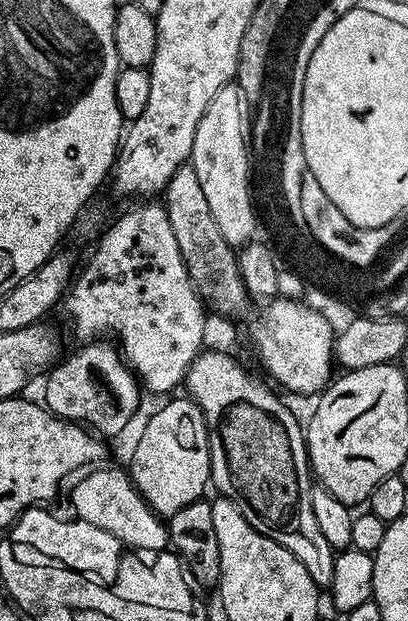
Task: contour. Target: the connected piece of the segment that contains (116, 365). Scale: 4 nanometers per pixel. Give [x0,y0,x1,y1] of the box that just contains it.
[42,342,142,438]

